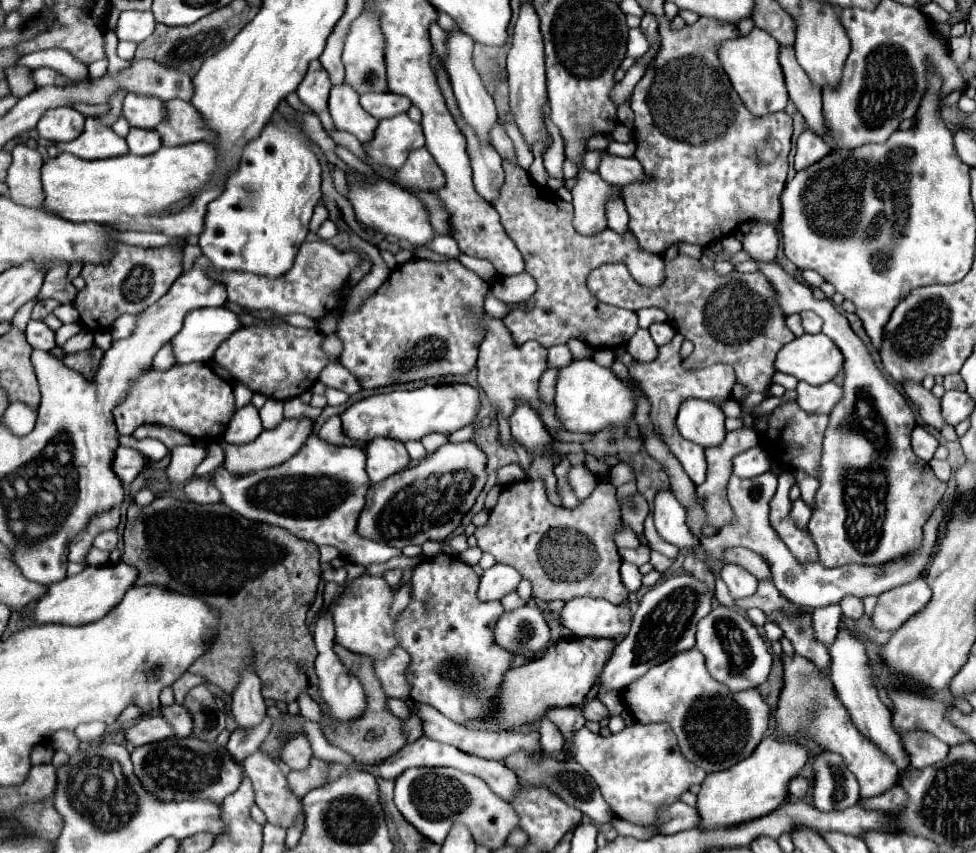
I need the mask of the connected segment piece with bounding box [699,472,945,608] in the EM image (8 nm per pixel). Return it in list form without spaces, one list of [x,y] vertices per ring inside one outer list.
[[[767,472],[761,474],[757,478],[739,478],[739,476],[731,476],[729,484],[727,484],[727,498],[735,510],[735,524],[727,526],[723,530],[719,530],[719,534],[711,536],[711,538],[699,538],[703,552],[707,554],[707,558],[711,560],[721,560],[725,564],[723,552],[729,547],[745,546],[749,550],[759,552],[771,566],[771,574],[773,574],[773,584],[777,586],[777,590],[781,592],[781,596],[785,596],[787,600],[807,606],[807,608],[823,608],[827,604],[837,604],[843,596],[853,594],[853,596],[877,596],[883,594],[895,586],[907,584],[909,580],[917,580],[919,576],[923,576],[925,566],[929,564],[933,546],[939,538],[939,526],[945,518],[945,500],[941,500],[933,514],[931,520],[927,520],[927,524],[923,526],[923,542],[915,552],[909,552],[903,558],[885,562],[885,564],[877,564],[877,566],[865,566],[865,564],[845,564],[845,566],[837,566],[837,568],[825,568],[821,562],[815,564],[799,564],[795,560],[795,556],[791,556],[791,552],[787,550],[787,546],[779,540],[779,536],[775,534],[775,530],[769,526],[769,500],[775,494],[777,488],[777,476]]]

